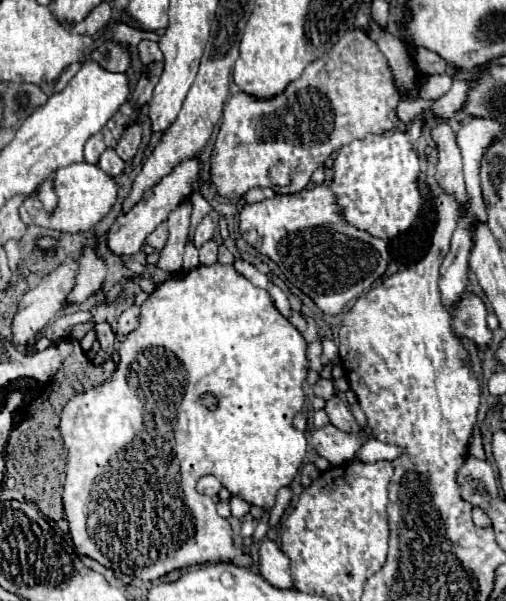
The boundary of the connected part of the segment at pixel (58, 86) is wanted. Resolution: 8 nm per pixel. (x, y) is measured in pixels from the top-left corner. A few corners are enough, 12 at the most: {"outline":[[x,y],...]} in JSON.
{"outline":[[82,64],[70,65],[56,81],[54,92],[60,92],[79,71]]}

